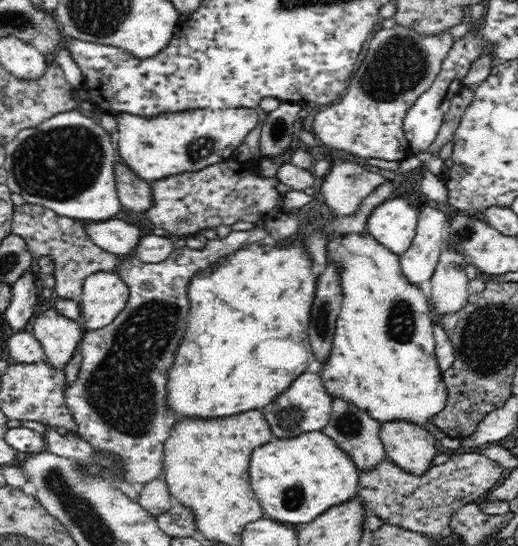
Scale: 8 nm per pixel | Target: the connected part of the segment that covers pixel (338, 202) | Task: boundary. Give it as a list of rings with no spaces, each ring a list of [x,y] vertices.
[[[348,159],[330,166],[328,174],[319,179],[316,189],[339,219],[355,215],[362,201],[385,182],[386,174],[382,171],[370,171]]]

